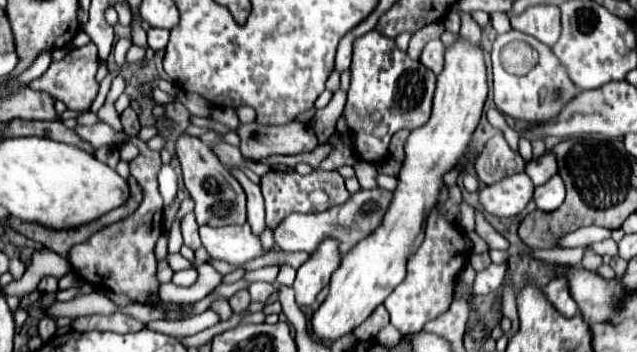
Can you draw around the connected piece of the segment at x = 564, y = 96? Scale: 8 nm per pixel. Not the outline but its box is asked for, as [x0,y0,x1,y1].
[492,29,578,123]

